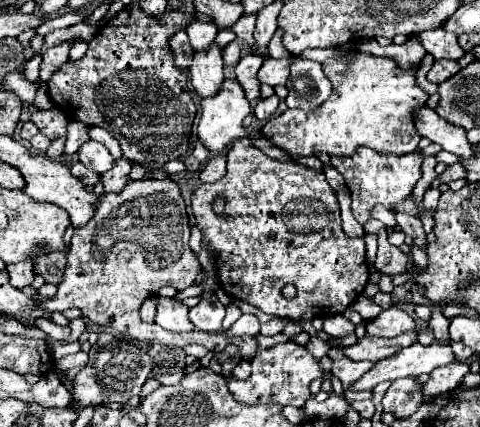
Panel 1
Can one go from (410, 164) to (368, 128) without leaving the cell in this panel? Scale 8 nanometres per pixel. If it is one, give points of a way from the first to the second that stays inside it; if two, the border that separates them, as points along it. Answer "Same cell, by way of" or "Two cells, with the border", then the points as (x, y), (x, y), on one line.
Two cells, with the border (330, 156), (349, 157), (354, 155), (360, 147), (367, 147), (377, 151), (380, 155), (397, 156), (407, 155), (419, 150)

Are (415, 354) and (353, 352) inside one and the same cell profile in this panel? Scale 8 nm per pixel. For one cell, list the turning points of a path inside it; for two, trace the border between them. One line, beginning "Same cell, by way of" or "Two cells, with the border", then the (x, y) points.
Two cells, with the border (373, 364), (386, 359), (386, 357), (391, 357), (394, 353), (418, 342)

